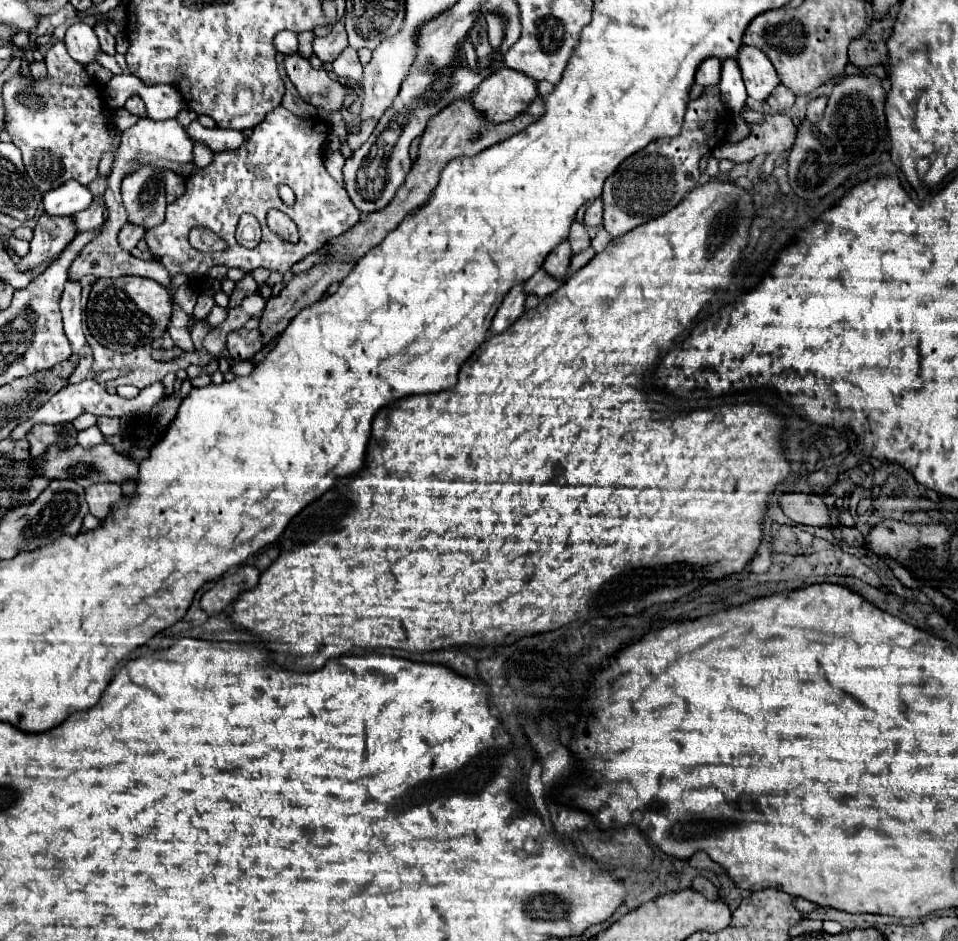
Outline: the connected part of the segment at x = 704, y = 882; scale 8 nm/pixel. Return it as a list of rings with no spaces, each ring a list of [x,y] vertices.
[[[694,877],[694,881],[692,881],[692,887],[696,889],[696,891],[700,891],[702,895],[706,895],[708,899],[716,899],[718,897],[718,891],[716,891],[716,887],[706,879],[706,877]]]

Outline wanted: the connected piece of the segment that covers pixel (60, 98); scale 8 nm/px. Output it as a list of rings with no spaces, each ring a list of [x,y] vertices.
[[[56,41],[48,49],[44,61],[48,67],[44,79],[26,79],[16,75],[4,83],[6,133],[22,151],[26,173],[40,193],[72,179],[90,185],[98,177],[100,159],[106,153],[116,155],[120,135],[112,133],[110,119],[104,115],[102,91],[92,83],[86,67],[70,57],[64,41]]]

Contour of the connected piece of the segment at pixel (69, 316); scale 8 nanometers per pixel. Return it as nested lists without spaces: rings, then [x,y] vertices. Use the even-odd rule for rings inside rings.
[[[66,283],[60,301],[64,317],[64,333],[72,345],[72,355],[80,357],[80,351],[86,347],[86,337],[82,333],[82,307],[80,307],[80,283]]]

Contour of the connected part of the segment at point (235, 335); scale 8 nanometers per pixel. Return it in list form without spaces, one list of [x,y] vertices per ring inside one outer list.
[[[238,329],[238,331],[232,331],[228,335],[228,343],[226,343],[232,359],[236,361],[248,361],[248,359],[254,359],[262,347],[264,347],[264,339],[262,339],[262,333],[260,329]]]

